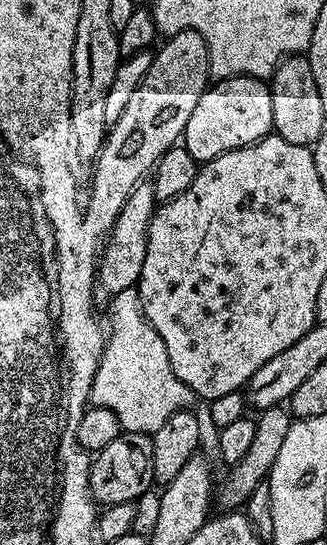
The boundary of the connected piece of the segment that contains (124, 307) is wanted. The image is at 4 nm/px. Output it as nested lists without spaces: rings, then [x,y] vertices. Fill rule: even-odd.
[[[138,289],[112,294],[109,302],[111,334],[109,330],[89,387],[90,401],[113,412],[126,433],[154,436],[173,412],[192,409],[197,399],[188,386],[177,380],[177,372],[169,364],[169,352],[165,352],[165,340],[157,336],[139,306]]]

